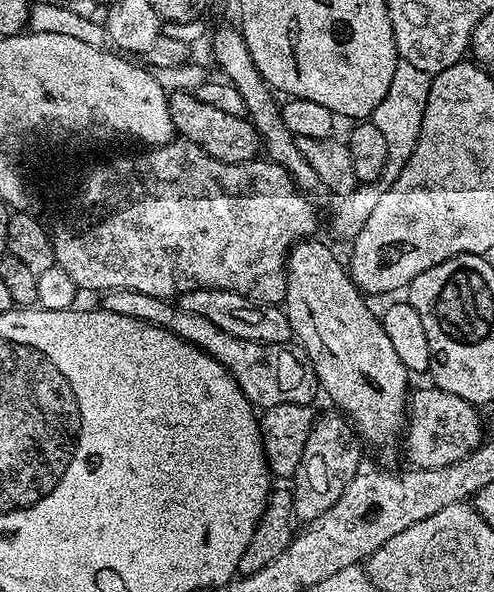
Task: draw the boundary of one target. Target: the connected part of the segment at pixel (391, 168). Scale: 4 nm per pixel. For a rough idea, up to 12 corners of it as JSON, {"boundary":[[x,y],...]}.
{"boundary":[[398,62],[373,110],[387,141],[380,182],[415,153],[431,76]]}

